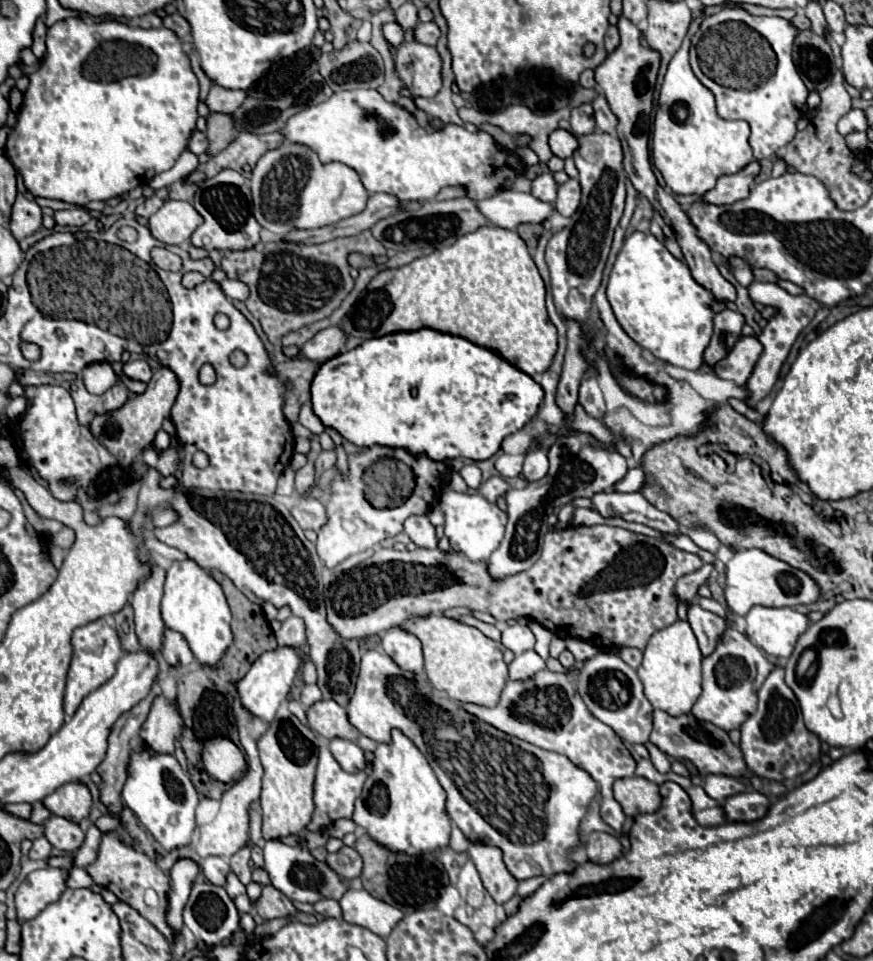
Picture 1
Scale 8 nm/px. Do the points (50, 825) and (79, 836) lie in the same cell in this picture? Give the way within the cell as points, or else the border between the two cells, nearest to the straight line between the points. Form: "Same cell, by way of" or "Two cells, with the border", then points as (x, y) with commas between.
Same cell, by way of (77, 832)

